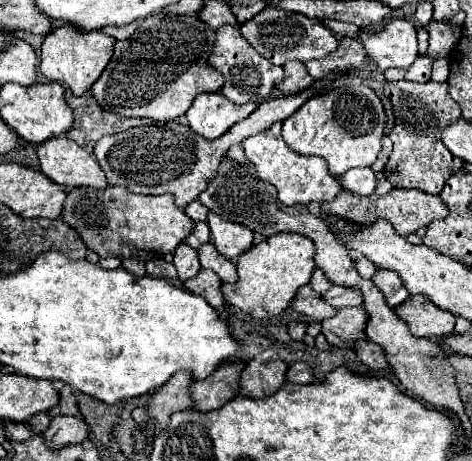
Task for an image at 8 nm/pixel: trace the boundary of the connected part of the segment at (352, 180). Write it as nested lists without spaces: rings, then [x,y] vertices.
[[[370,167],[364,169],[350,169],[340,177],[340,183],[344,191],[360,193],[360,195],[370,195],[376,187],[376,175]]]

